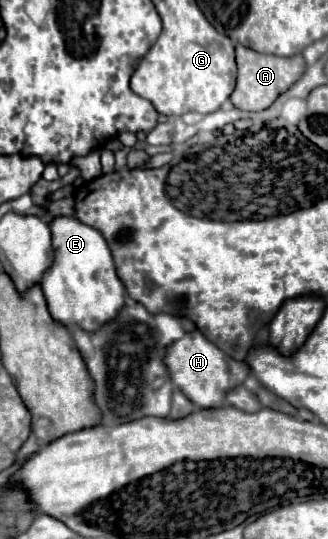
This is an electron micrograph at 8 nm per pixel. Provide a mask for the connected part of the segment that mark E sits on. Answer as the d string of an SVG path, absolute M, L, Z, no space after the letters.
M56 216L50 222L50 230L54 264L44 272L40 282L50 314L66 326L78 324L86 332L94 332L104 322L112 320L124 306L124 284L118 280L112 252L104 236L96 228L82 224L78 218Z

